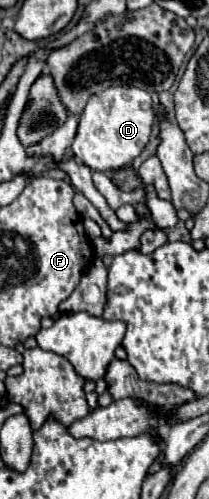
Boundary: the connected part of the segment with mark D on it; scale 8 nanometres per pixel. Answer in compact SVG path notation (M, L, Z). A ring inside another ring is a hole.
M111 86L87 100L73 140L73 154L91 170L113 172L131 164L149 142L155 120L155 108L149 92L135 86Z

